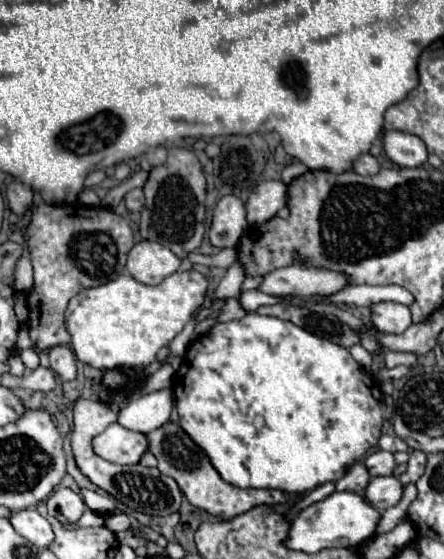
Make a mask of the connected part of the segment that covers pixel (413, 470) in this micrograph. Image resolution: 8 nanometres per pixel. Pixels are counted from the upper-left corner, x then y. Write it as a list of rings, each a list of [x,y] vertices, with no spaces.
[[[412,451],[410,453],[410,461],[408,461],[408,469],[406,469],[404,475],[400,475],[400,481],[404,485],[408,485],[410,481],[416,483],[422,477],[422,473],[424,473],[426,459],[428,459],[428,455],[424,451]]]

